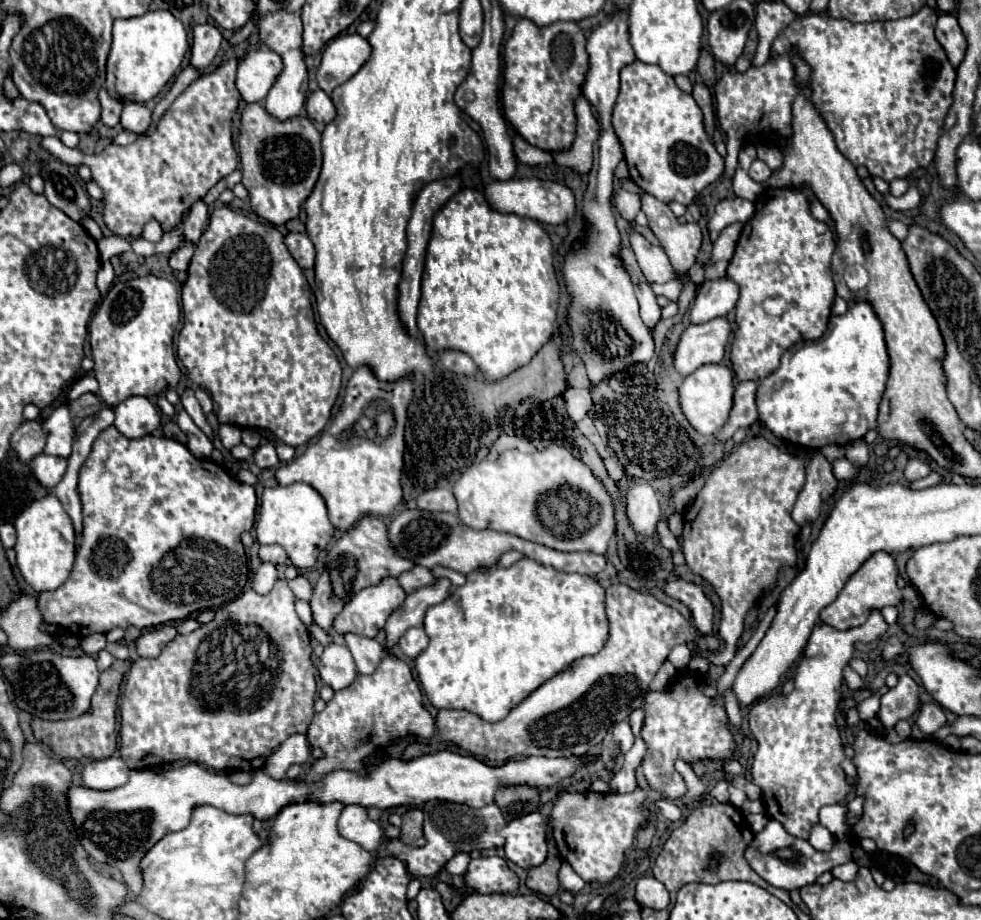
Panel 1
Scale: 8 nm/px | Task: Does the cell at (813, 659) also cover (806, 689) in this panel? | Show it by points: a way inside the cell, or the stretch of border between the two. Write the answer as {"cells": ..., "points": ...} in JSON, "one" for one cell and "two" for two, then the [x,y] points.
{"cells":"one","points":[[811,674]]}

